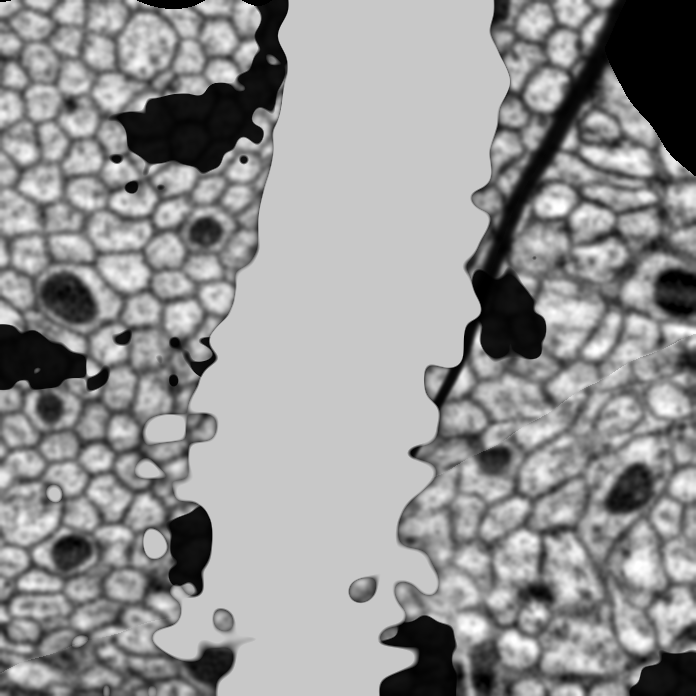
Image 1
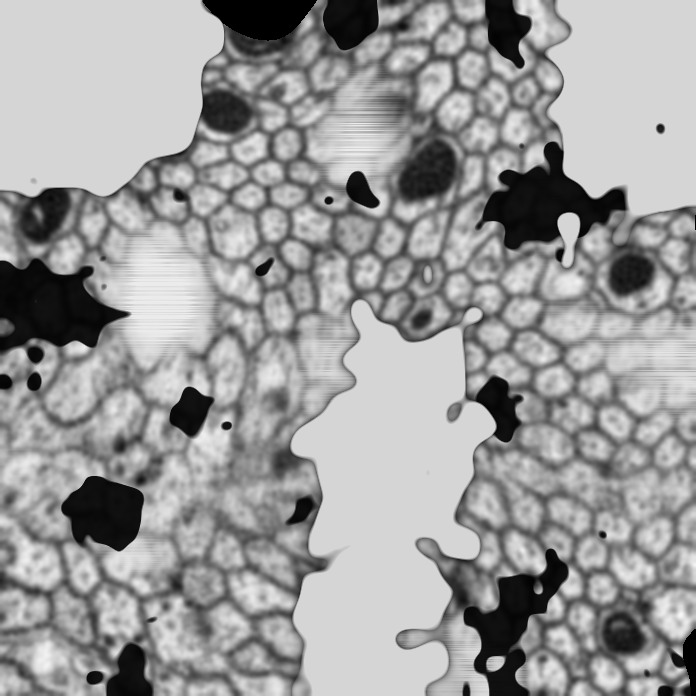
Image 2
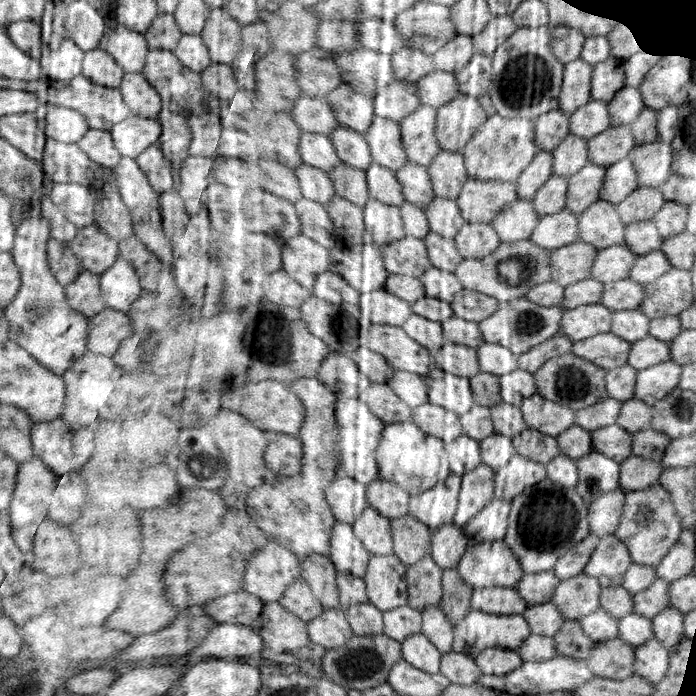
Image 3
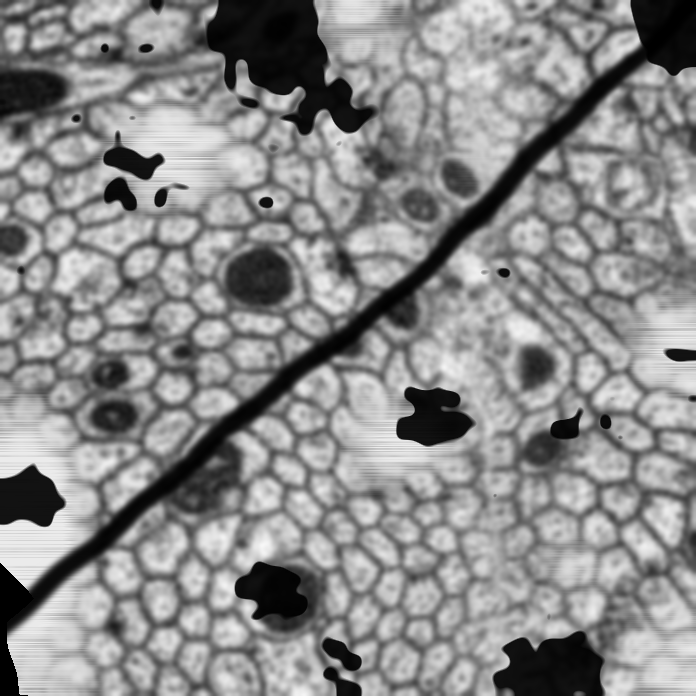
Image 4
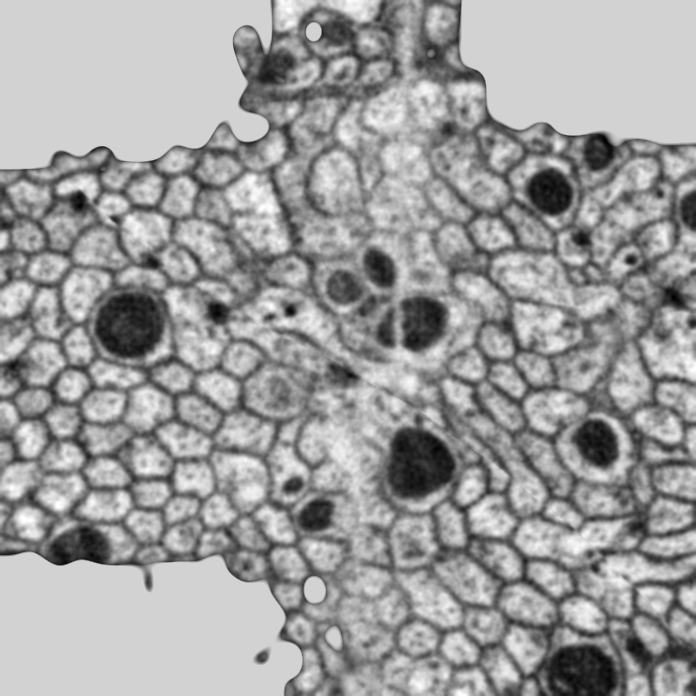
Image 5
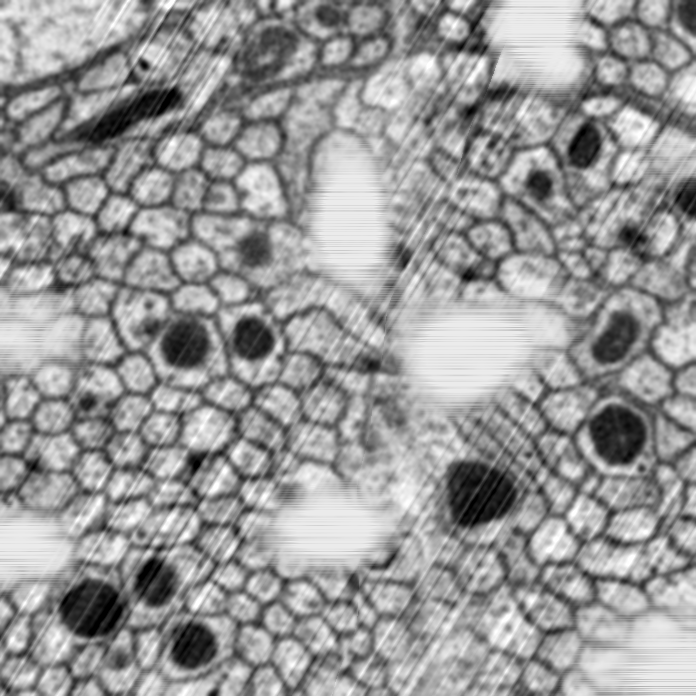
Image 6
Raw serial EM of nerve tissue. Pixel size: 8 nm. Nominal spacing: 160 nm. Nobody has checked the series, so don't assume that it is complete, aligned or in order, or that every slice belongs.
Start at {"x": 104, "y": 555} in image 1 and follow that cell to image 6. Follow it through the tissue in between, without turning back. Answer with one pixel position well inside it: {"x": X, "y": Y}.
{"x": 92, "y": 297}

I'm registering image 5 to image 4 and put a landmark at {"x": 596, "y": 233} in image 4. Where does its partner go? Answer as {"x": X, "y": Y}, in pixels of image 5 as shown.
{"x": 527, "y": 367}

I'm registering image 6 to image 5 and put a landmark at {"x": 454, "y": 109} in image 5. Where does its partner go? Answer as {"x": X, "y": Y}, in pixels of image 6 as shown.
{"x": 453, "y": 75}

